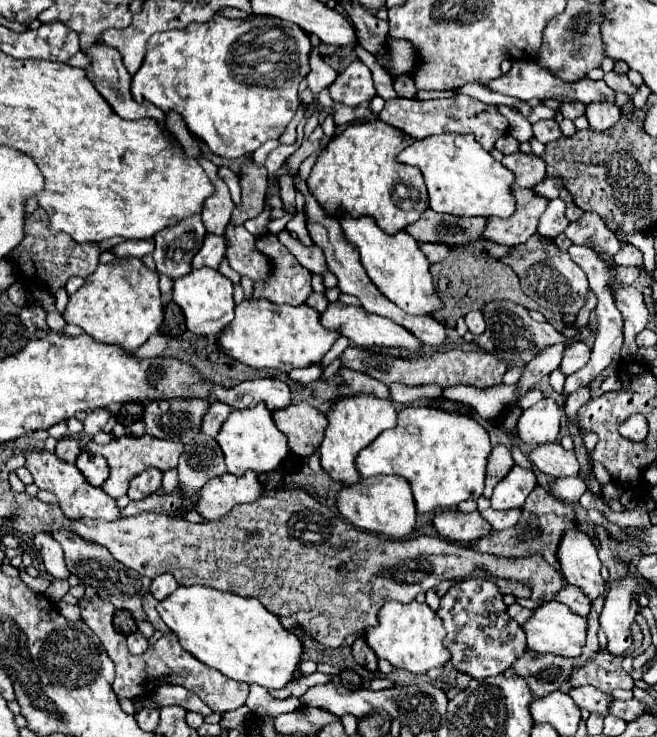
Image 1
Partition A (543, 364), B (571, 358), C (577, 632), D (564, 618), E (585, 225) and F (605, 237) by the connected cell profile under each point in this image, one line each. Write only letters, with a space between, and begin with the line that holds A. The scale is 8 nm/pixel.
A
B
C D
E F

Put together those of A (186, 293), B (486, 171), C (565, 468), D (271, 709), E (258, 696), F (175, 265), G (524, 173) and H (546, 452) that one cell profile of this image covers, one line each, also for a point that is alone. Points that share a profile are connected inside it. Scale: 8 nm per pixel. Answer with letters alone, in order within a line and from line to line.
A
B
C H
D E
F
G

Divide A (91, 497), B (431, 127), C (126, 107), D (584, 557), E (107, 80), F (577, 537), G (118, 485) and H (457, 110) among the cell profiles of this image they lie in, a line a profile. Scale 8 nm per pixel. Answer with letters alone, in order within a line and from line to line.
A
B H
C E
D F
G

